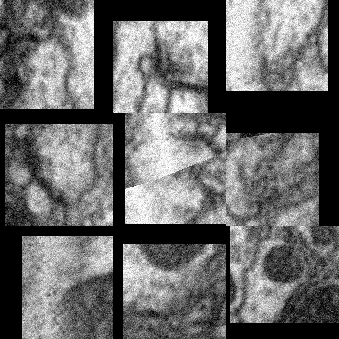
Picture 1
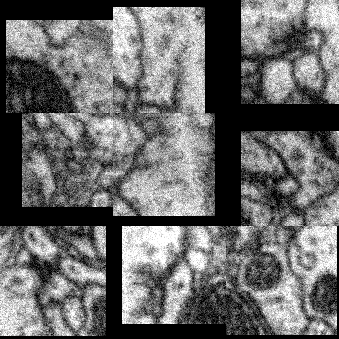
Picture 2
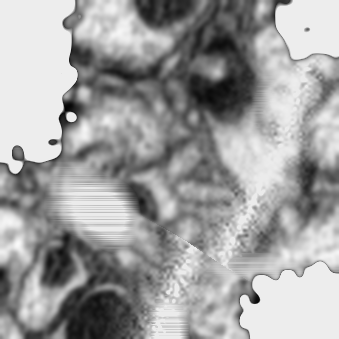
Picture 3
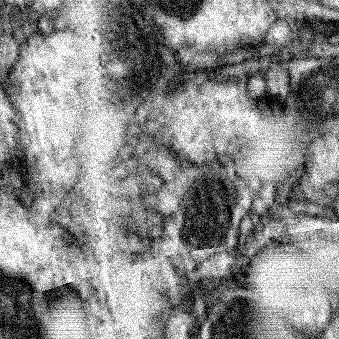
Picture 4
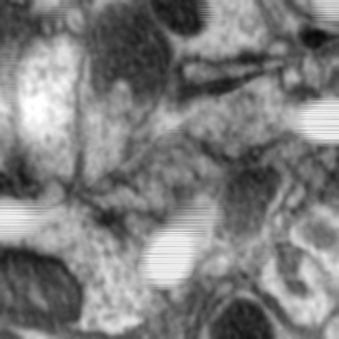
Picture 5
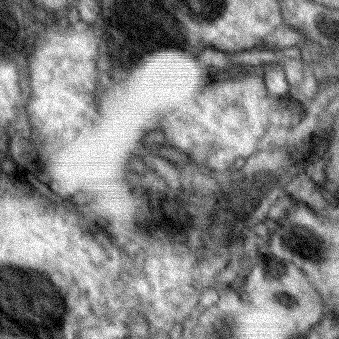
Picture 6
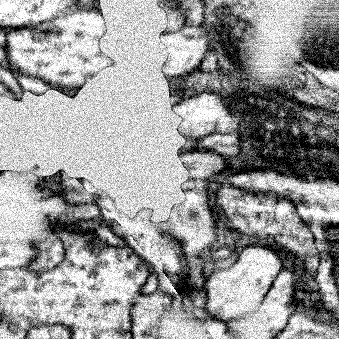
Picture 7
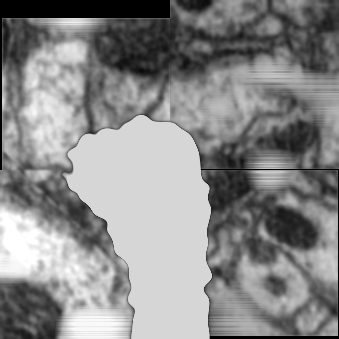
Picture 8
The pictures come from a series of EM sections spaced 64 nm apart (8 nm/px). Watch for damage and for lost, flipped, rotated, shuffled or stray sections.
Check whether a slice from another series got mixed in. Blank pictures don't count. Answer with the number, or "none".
7

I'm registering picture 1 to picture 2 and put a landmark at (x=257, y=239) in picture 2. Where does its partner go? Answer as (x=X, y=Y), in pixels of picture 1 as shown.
(x=288, y=231)

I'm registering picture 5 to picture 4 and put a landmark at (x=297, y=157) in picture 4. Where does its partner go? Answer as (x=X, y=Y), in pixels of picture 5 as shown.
(x=330, y=151)

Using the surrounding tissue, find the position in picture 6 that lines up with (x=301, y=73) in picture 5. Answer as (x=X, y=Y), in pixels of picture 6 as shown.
(x=286, y=84)

